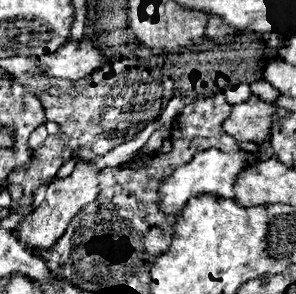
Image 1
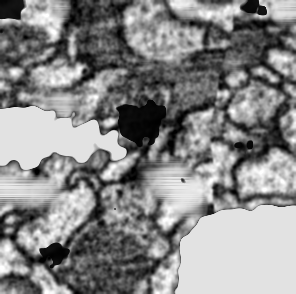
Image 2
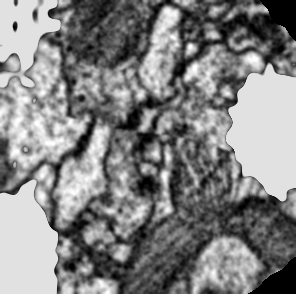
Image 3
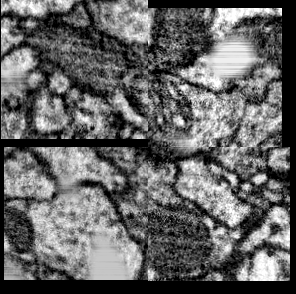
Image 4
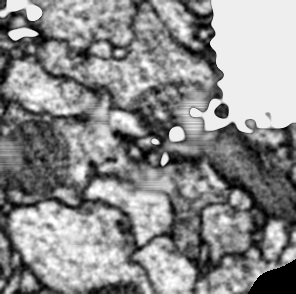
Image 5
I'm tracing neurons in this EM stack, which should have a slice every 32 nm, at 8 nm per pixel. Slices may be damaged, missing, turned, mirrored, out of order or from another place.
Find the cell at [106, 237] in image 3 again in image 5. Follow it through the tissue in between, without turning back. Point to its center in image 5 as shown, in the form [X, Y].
[226, 231]

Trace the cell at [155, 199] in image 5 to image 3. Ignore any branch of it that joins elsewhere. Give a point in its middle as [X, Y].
[81, 178]

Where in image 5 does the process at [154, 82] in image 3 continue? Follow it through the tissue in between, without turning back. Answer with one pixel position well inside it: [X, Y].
[26, 83]

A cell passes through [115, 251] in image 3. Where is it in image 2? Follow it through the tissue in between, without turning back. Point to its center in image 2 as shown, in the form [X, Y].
[238, 78]

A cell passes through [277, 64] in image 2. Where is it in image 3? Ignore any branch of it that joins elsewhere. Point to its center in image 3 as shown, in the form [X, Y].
[95, 289]

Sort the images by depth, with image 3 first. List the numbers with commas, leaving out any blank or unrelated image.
3, 4, 1, 2, 5

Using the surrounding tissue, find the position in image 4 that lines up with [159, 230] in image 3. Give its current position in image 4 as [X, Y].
[98, 82]

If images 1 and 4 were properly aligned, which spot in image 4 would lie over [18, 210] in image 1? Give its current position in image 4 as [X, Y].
[257, 195]

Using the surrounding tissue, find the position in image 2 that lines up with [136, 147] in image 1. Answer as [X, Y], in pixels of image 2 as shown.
[136, 159]

